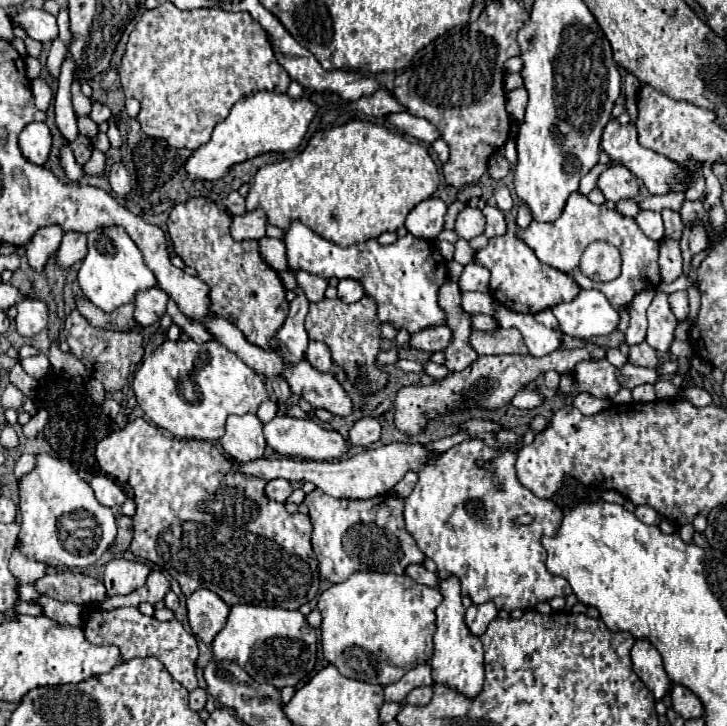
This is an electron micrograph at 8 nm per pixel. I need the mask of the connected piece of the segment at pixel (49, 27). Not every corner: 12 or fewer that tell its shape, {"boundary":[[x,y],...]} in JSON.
{"boundary":[[43,9],[13,13],[13,25],[25,27],[39,43],[57,39],[57,19]]}

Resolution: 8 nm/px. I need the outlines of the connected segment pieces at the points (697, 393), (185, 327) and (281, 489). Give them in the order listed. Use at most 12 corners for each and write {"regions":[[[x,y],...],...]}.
{"regions":[[[701,387],[683,393],[695,407],[711,405],[711,395]],[[175,301],[167,305],[167,313],[195,343],[213,339],[199,321],[175,307]],[[273,479],[265,485],[265,495],[285,503],[291,495],[287,479]]]}

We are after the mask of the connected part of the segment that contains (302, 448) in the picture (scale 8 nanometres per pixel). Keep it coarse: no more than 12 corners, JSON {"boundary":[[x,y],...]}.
{"boundary":[[277,415],[267,445],[295,459],[331,461],[349,449],[339,431]]}

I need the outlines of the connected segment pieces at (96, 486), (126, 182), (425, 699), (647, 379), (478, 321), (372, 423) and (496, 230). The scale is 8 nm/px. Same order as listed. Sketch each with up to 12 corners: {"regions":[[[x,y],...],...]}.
{"regions":[[[107,475],[91,481],[101,505],[113,507],[125,503],[125,493]],[[123,163],[109,169],[109,185],[119,197],[131,193],[131,177]],[[415,687],[405,697],[409,705],[427,705],[433,687]],[[623,365],[621,385],[633,389],[659,379],[657,369]],[[469,315],[471,329],[495,331],[497,321],[489,315]],[[373,417],[359,419],[349,431],[351,445],[369,447],[381,437]],[[485,207],[487,217],[485,235],[505,235],[507,223],[505,215],[497,207]]]}

